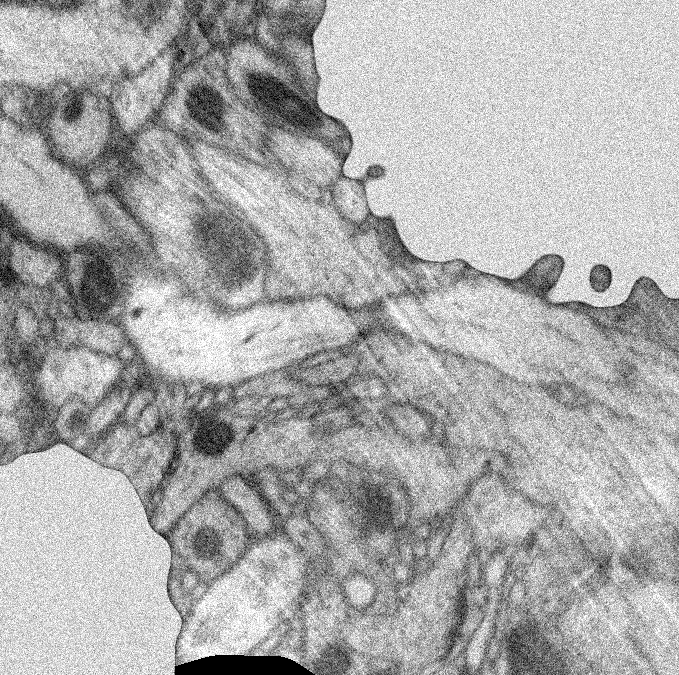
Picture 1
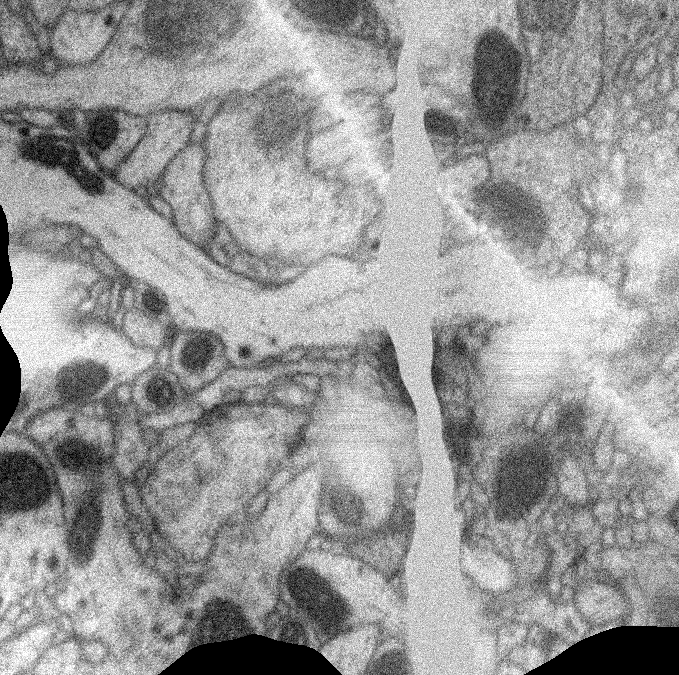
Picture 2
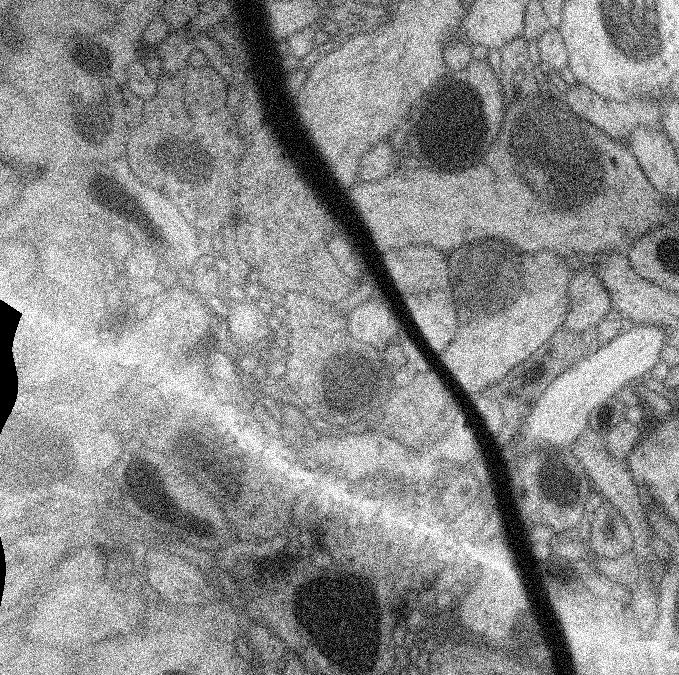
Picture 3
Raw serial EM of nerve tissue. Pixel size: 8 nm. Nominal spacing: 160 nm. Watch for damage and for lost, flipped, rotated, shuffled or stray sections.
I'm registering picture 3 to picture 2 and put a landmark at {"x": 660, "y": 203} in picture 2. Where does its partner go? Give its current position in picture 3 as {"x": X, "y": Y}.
{"x": 183, "y": 365}

